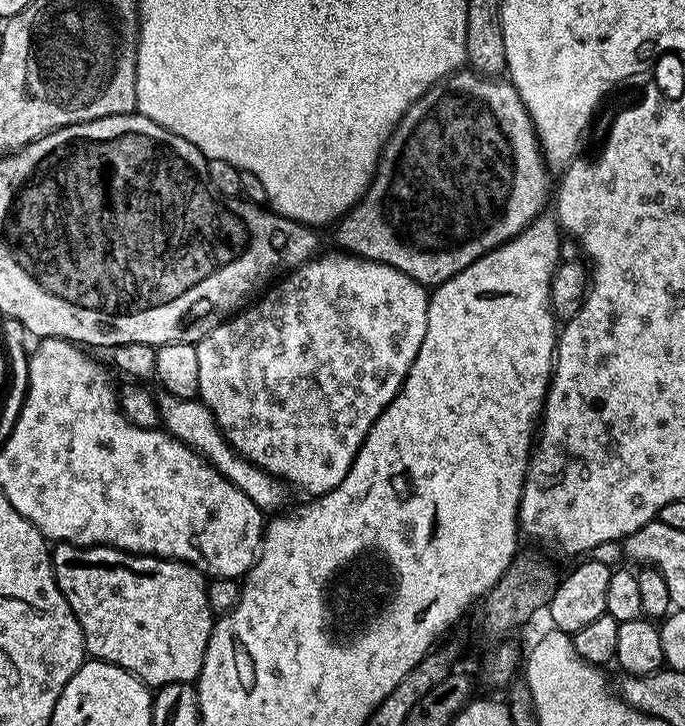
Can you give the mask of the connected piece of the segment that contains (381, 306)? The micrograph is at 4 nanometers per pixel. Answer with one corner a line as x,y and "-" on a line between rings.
335,251
328,252
325,256
317,254
305,264
291,269
283,279
276,282
281,282
281,284
273,283
263,293
265,296
260,301
257,299
255,302
249,303
243,310
235,313
231,318
225,319
196,344
199,399
203,400
204,405
214,414
218,426
224,431
224,436
232,445
232,449
238,455
245,456
254,466
283,480
285,485
309,492
307,495
312,498
334,490
338,486
338,482
342,482
342,478
346,478
366,434
372,429
374,422
382,414
382,410
386,410
386,406
390,406
390,402
403,386
406,374
422,346
422,338
426,338
426,322
428,321
430,292
425,285
410,278
410,274
402,274
402,270
394,270
394,266
386,266
377,260
354,256
351,252

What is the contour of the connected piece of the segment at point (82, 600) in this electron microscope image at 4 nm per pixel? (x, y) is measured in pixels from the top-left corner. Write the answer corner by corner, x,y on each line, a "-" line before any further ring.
57,543
51,554
54,578
74,618
78,618
78,626
82,626
84,650
89,657
117,664
149,686
170,682
190,684
200,677
214,623
205,573
183,560
138,556
117,548
79,548

